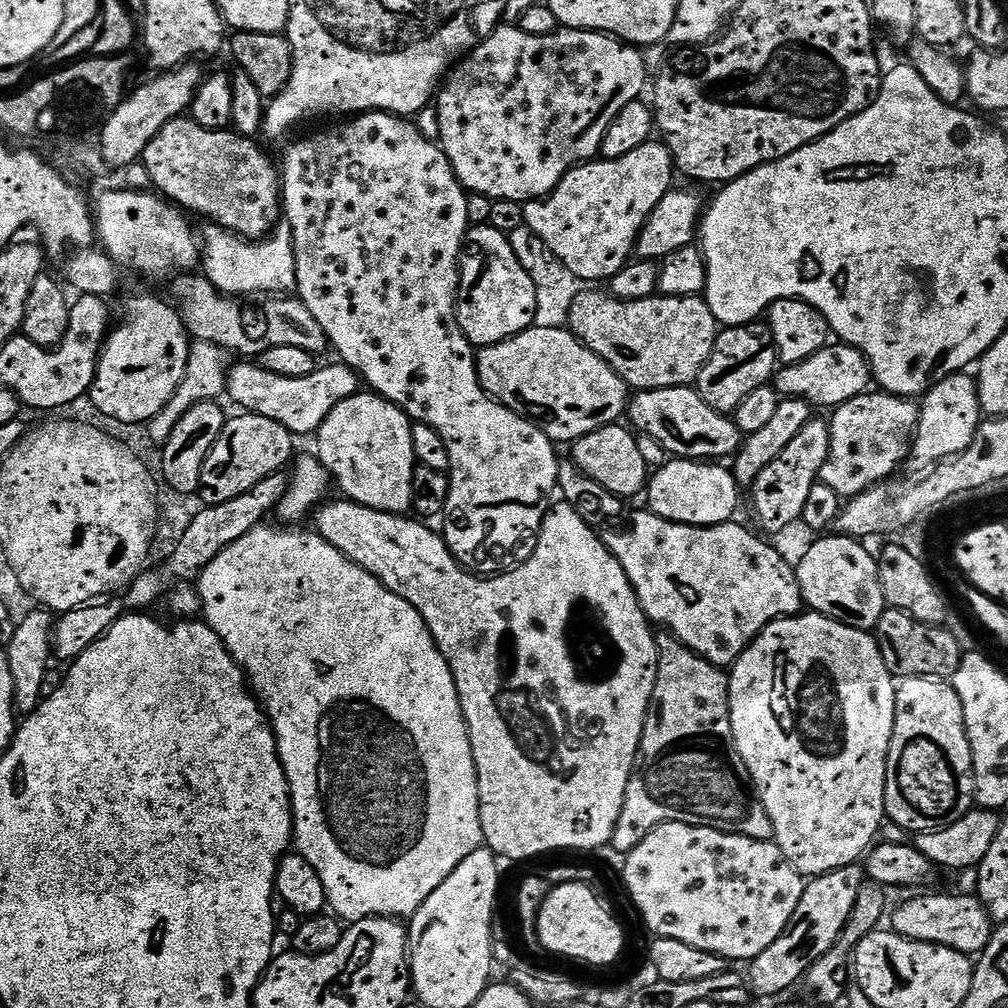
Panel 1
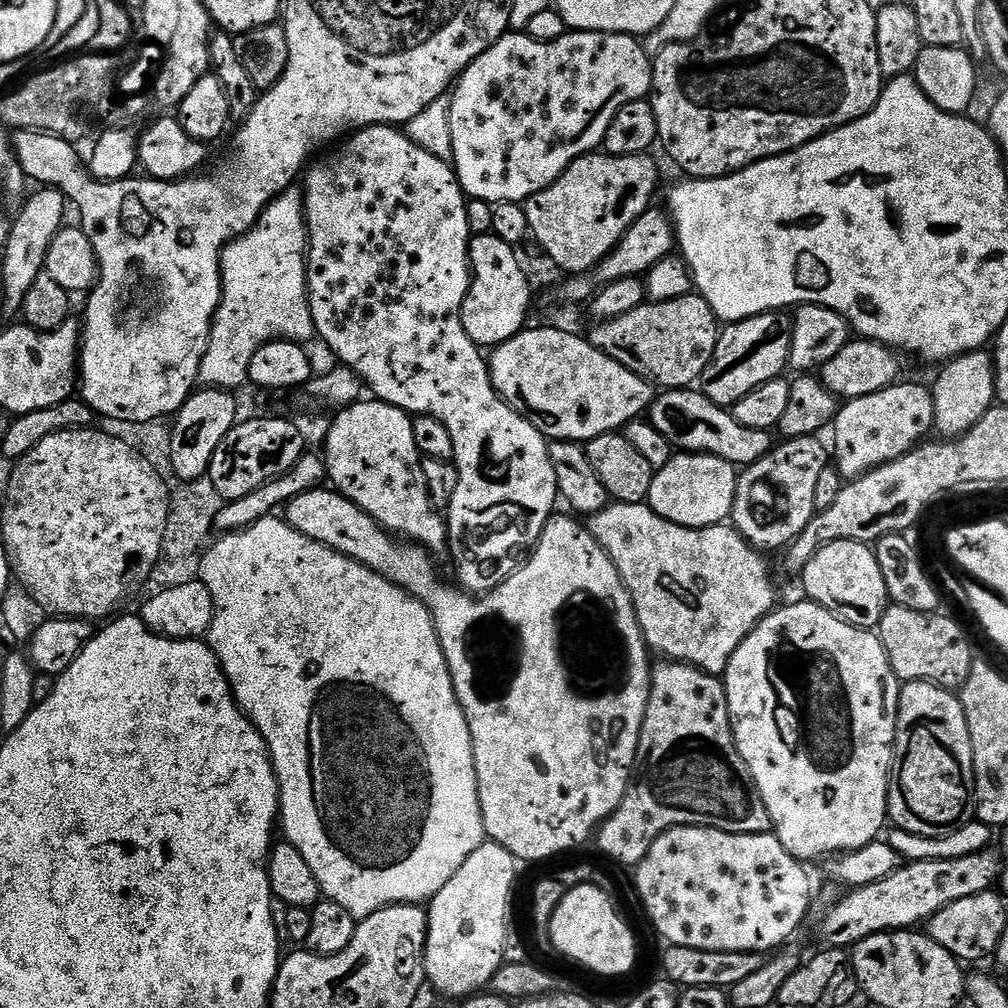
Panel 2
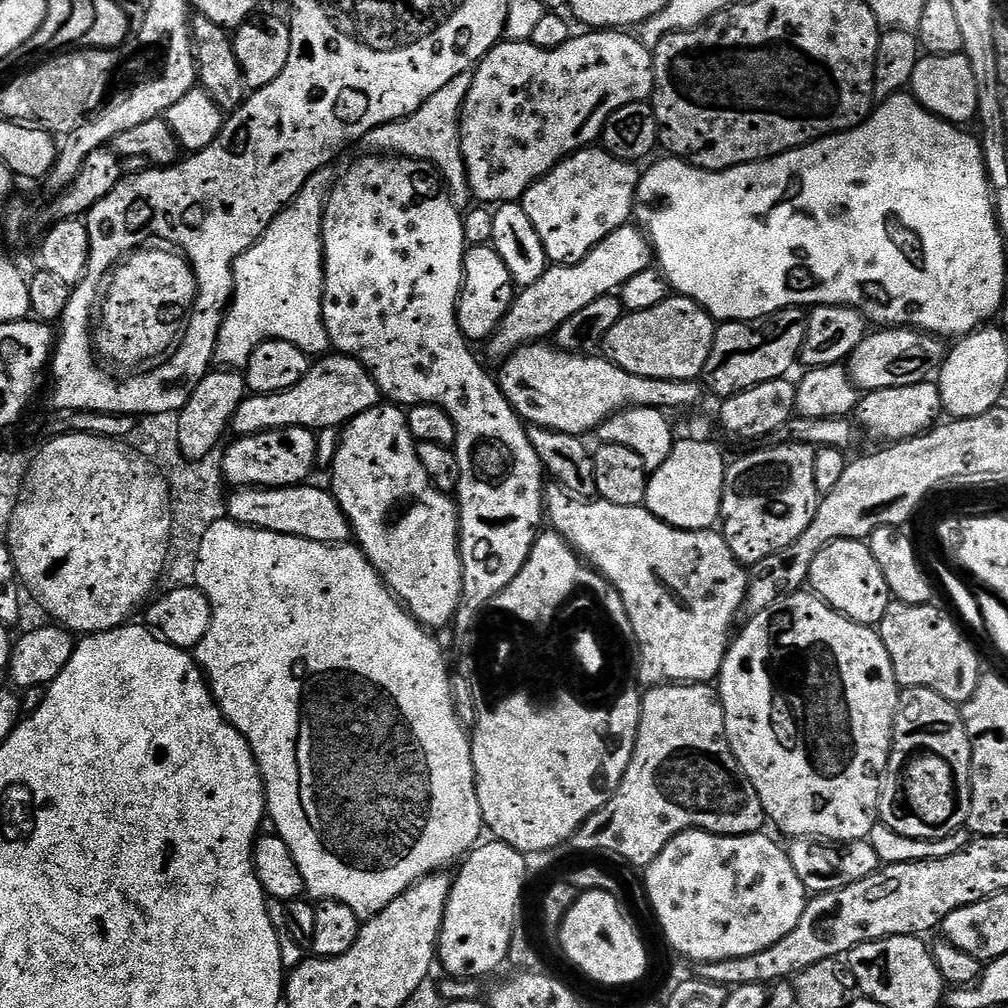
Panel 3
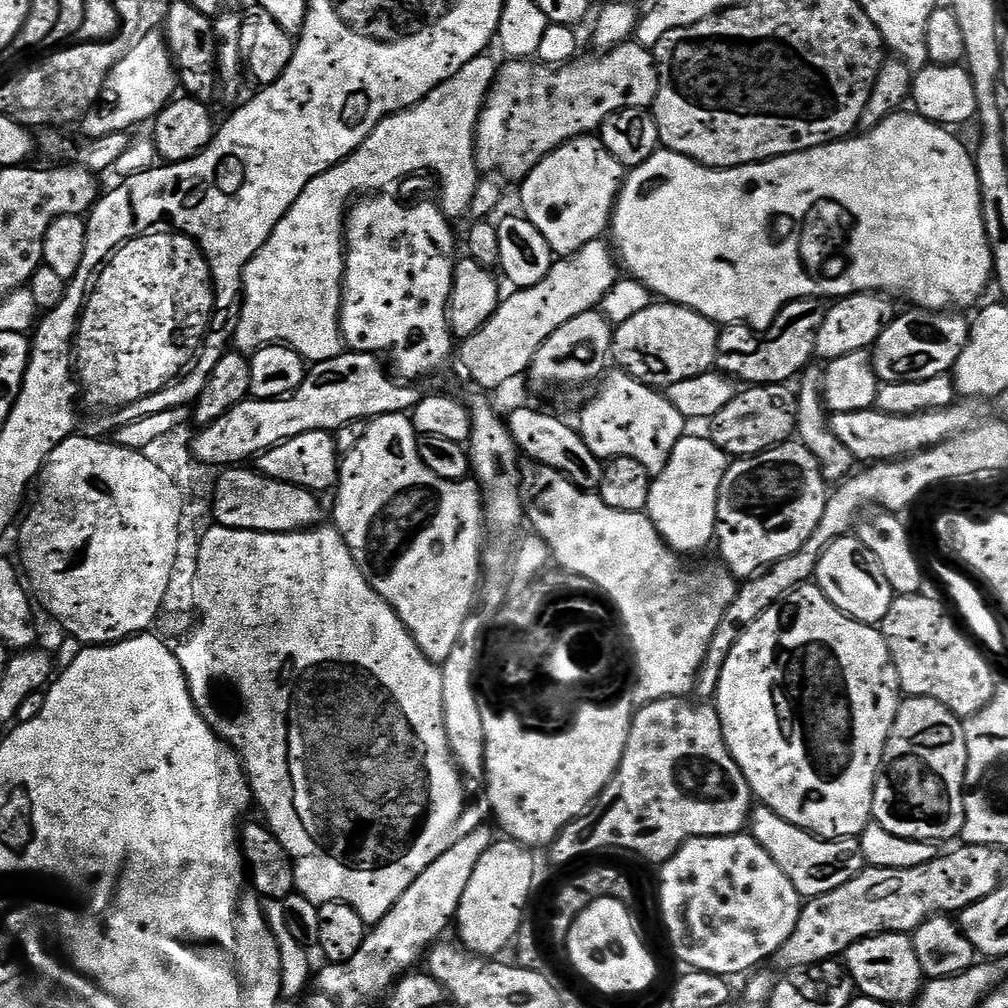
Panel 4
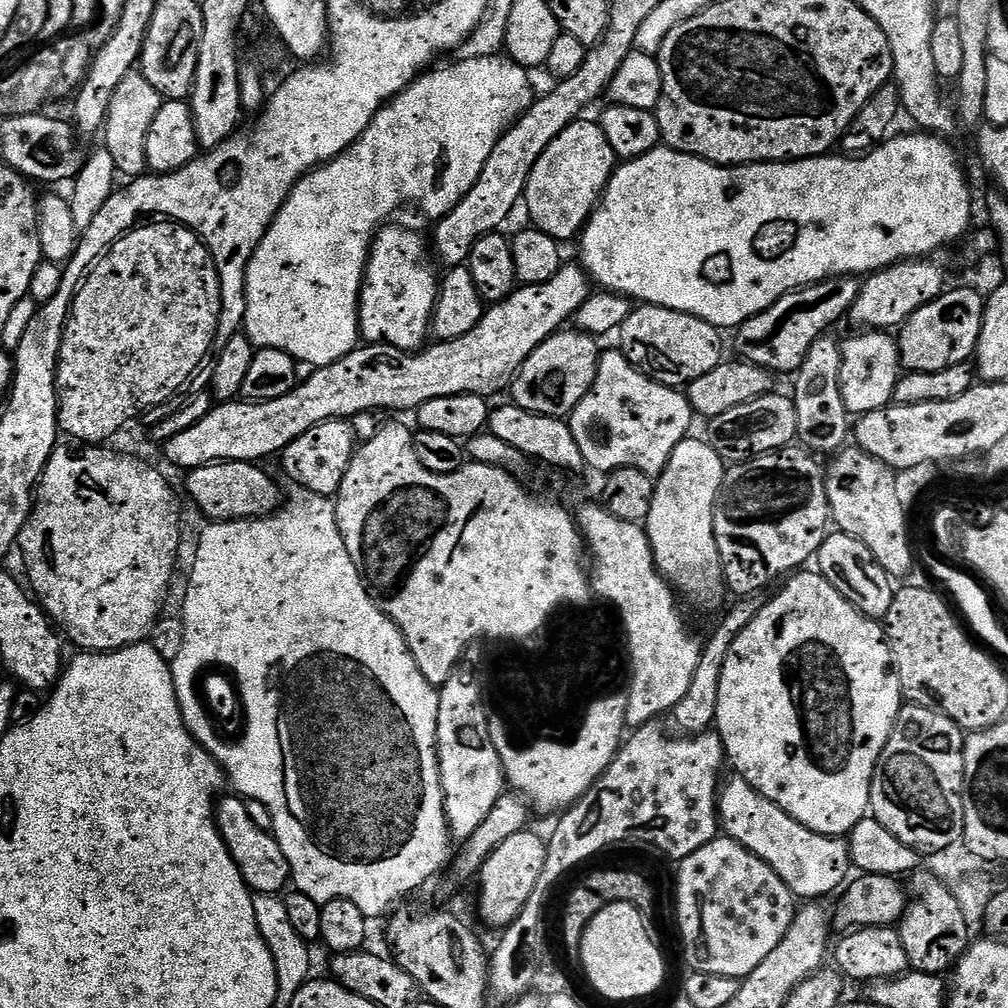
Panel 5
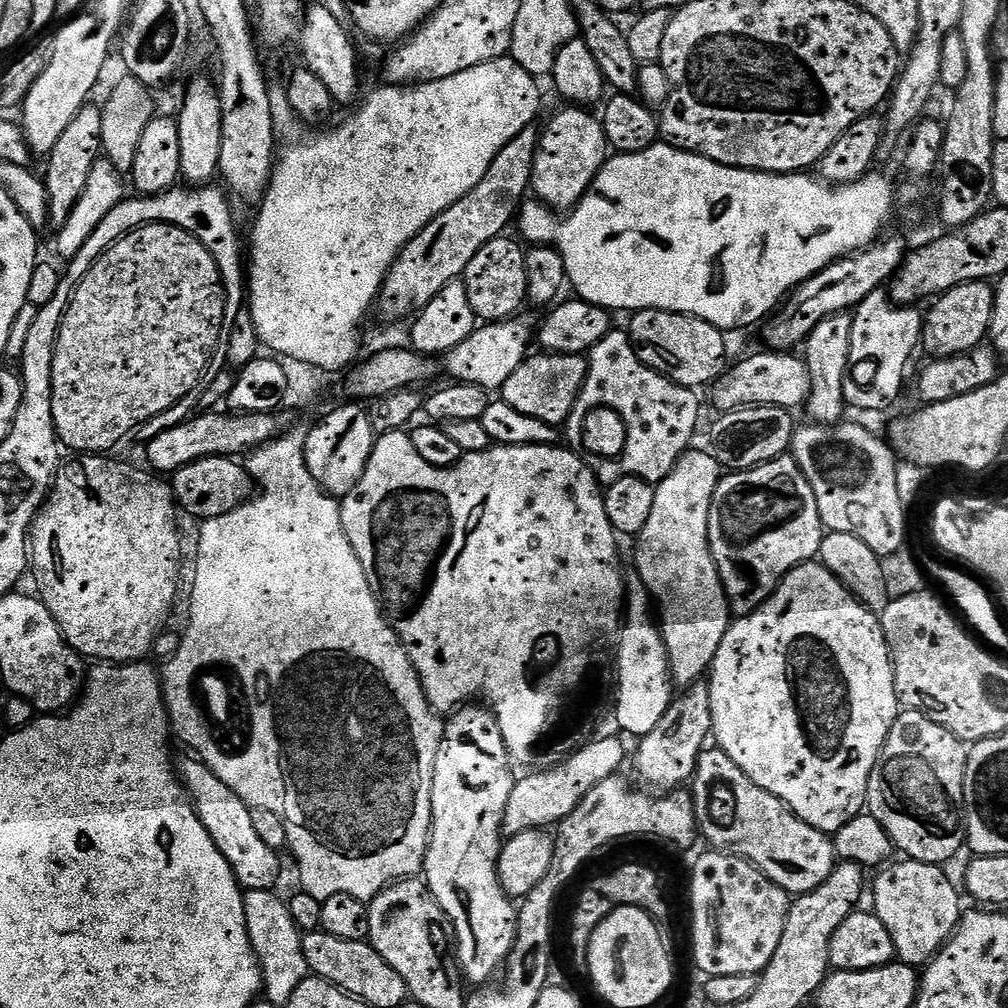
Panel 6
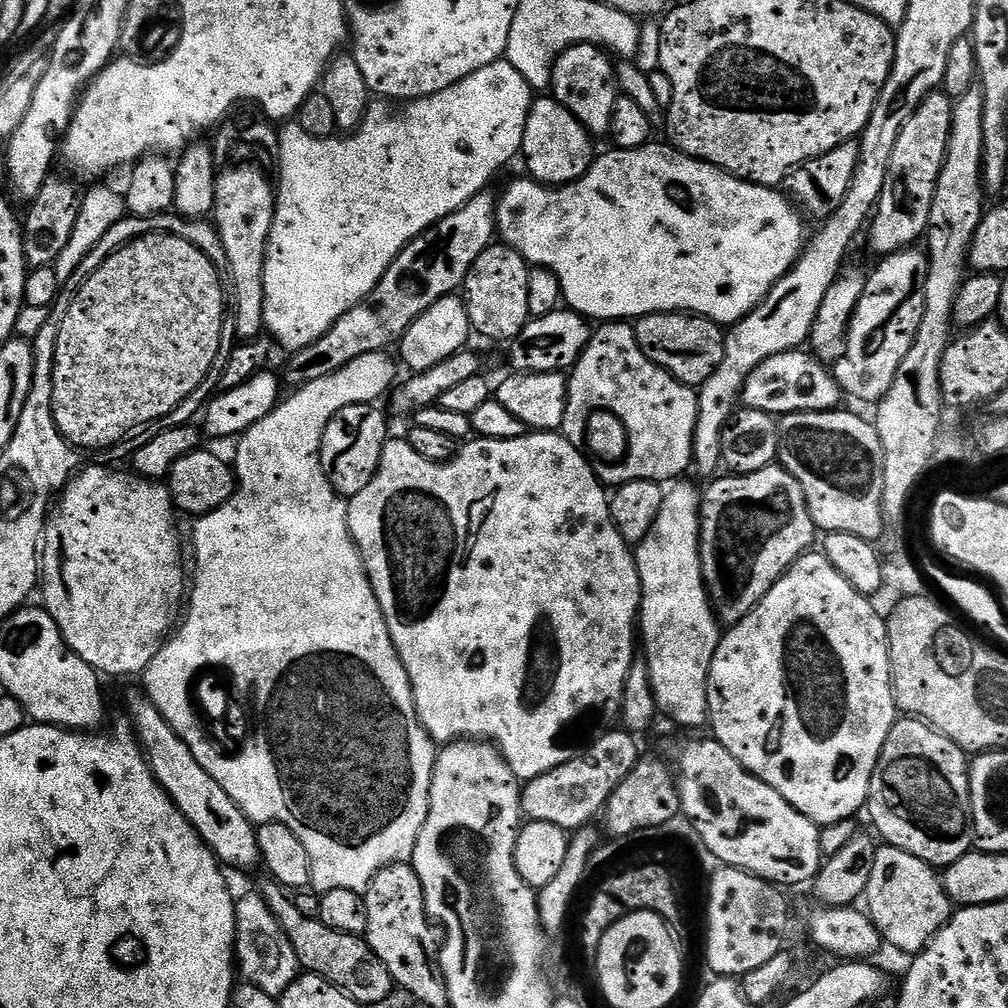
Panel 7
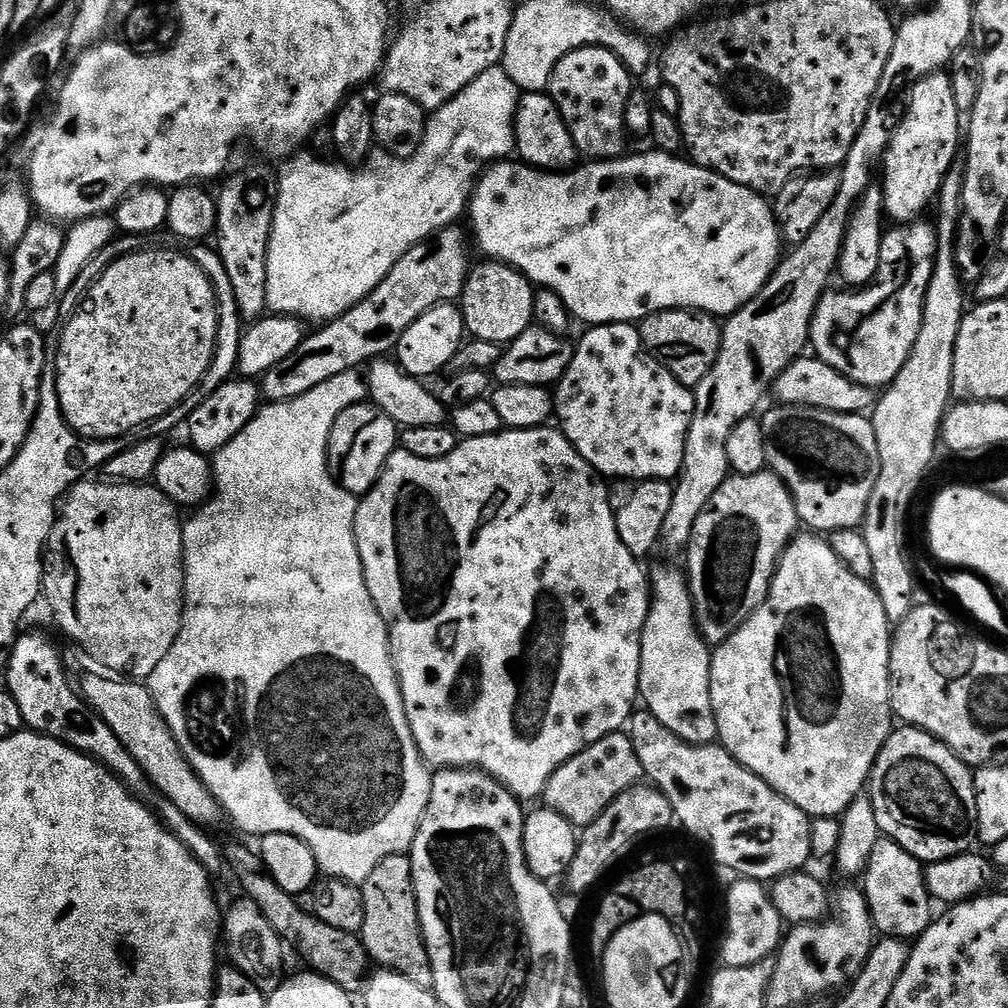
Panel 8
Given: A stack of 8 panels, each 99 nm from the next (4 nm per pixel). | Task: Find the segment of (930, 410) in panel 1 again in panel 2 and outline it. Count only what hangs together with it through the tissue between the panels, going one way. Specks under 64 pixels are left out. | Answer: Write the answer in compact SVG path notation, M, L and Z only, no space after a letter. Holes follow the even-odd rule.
M977 350L967 352L964 356L957 356L955 360L947 361L944 368L937 378L936 384L931 385L932 397L934 398L934 428L941 437L955 438L962 435L963 432L969 432L970 429L994 407L996 400L996 365L991 355L987 356L987 351Z

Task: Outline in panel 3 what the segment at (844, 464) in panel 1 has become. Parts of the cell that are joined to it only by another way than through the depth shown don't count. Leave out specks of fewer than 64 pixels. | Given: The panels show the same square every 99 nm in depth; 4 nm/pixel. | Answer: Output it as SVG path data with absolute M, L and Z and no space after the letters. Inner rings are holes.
M925 382L914 386L874 390L861 395L854 416L862 429L863 435L865 432L870 439L880 440L876 442L909 440L922 432L927 432L941 419L942 398L940 397L940 385L936 382Z

